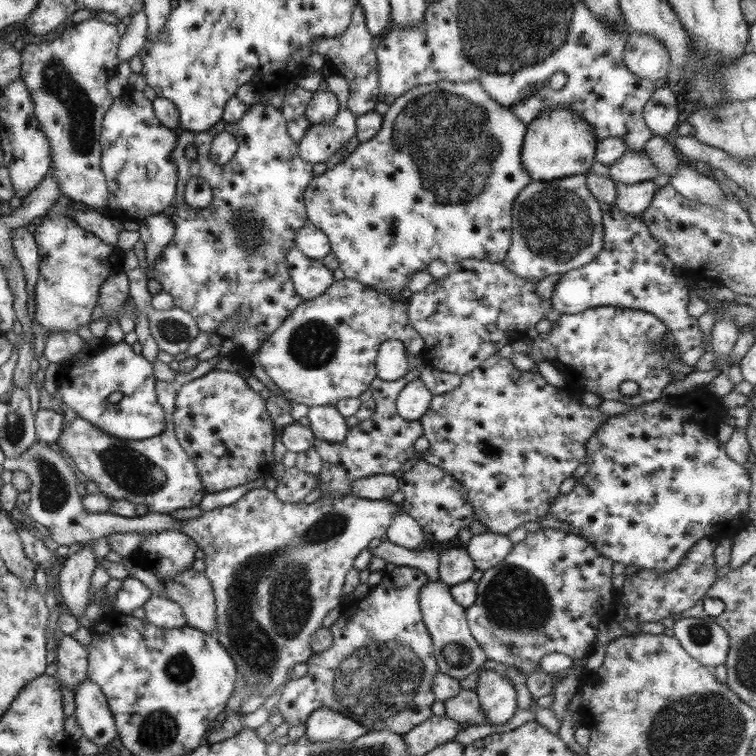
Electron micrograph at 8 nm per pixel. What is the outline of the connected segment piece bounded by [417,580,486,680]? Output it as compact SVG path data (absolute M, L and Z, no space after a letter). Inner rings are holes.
M439 580L431 583L427 582L419 589L417 602L419 602L422 621L432 640L433 657L435 657L438 672L461 680L471 672L481 669L486 661L483 650L479 648L480 646L471 636L465 609L459 604L455 604L451 599L449 587L443 585Z

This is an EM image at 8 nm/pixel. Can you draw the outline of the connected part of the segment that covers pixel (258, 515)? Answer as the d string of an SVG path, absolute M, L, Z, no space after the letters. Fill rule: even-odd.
M265 487L252 488L245 492L237 501L228 506L216 507L213 510L203 512L199 517L189 520L177 521L177 531L185 534L189 539L195 542L197 548L203 553L203 562L205 569L202 572L207 580L209 580L214 603L216 606L216 632L217 642L225 648L225 652L229 654L238 676L247 681L250 685L255 685L256 690L252 692L252 696L248 696L247 700L242 702L239 712L249 714L267 700L273 691L279 686L285 678L287 669L299 663L307 663L307 660L313 656L309 644L311 634L320 627L322 618L336 606L341 606L341 588L343 588L345 575L352 568L353 560L359 552L362 552L369 545L370 540L380 539L385 536L387 528L391 525L391 517L395 517L398 512L397 499L381 499L381 500L365 500L354 497L353 495L345 495L341 498L320 498L310 504L302 502L285 503L279 502L275 498L274 492L265 489Z

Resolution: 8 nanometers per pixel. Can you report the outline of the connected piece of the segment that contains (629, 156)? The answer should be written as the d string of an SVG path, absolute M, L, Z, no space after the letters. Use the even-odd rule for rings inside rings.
M627 149L613 164L608 166L608 178L614 183L633 185L644 181L652 181L659 176L644 150Z

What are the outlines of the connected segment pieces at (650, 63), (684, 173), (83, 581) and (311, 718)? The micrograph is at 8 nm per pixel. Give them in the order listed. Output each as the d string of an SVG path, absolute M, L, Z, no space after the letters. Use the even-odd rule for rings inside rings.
M630 33L622 56L627 71L645 82L665 78L671 68L667 48L649 35Z
M685 163L677 165L677 172L669 178L668 184L683 198L695 199L704 205L714 205L725 199L714 179L698 174Z
M93 542L81 544L79 552L68 554L61 560L63 568L56 580L62 605L75 618L81 616L91 602L88 592L90 576L97 565L92 548Z
M325 707L311 712L304 723L304 737L315 742L323 740L351 742L365 733L362 724L357 724L354 720Z

